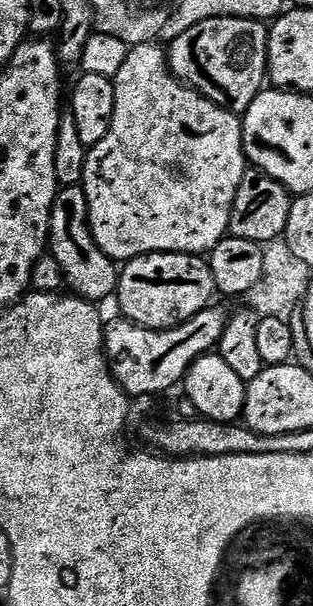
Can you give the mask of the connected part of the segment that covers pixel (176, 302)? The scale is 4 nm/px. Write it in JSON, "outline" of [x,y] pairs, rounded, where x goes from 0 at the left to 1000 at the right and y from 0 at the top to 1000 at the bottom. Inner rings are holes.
{"outline":[[[463,419],[419,426],[387,441],[371,493],[393,526],[431,531],[466,545],[543,545],[553,538],[588,536],[642,512],[661,510],[674,503],[671,490],[687,490],[687,485],[671,436],[655,424],[626,419]]]}

